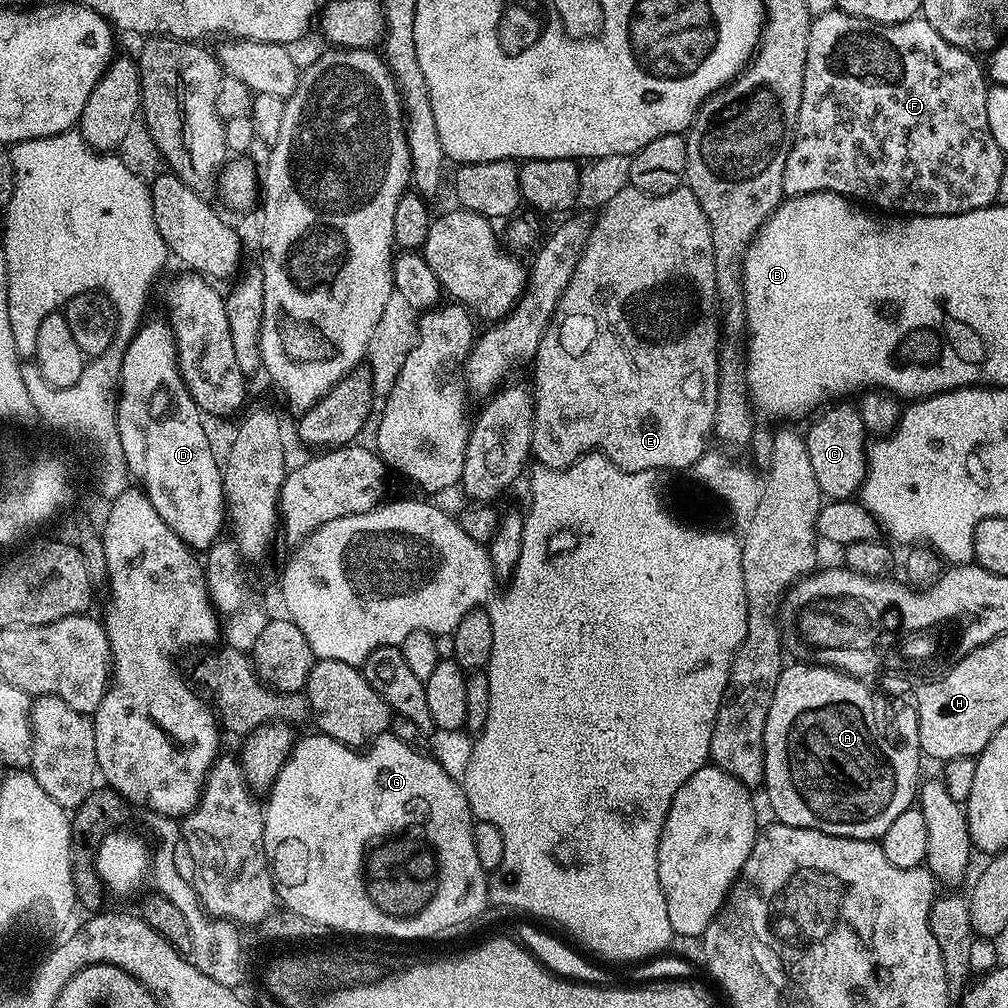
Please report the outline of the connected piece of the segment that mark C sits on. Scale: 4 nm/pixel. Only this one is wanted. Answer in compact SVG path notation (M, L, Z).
M836 402L825 407L820 414L809 426L808 432L803 433L814 469L814 478L818 478L820 491L828 500L855 497L868 477L868 450L860 409L852 402Z

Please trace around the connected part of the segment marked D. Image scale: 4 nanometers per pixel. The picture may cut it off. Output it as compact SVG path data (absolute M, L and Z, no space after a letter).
M145 319L134 338L123 349L120 357L120 387L116 402L116 425L122 442L122 454L128 463L129 473L136 476L139 487L154 502L154 510L193 550L207 550L221 539L220 531L226 528L224 503L224 473L221 461L212 453L212 440L204 429L205 413L194 402L184 384L180 364L176 360L176 339L167 319Z

